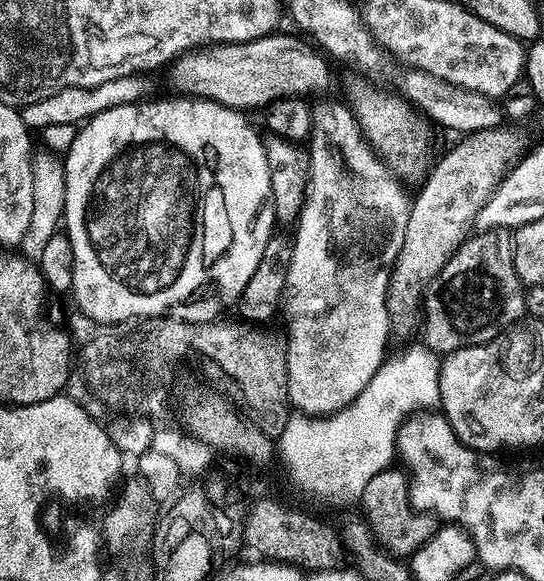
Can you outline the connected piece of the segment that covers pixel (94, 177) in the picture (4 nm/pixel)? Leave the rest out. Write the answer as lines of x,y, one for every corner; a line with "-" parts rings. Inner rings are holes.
174,98
178,100
150,100
132,104
116,106
112,109
104,109
100,113
85,121
79,127
75,141
64,154
66,166
66,211
64,213
64,231
72,242
72,254
74,255
74,287
72,297
76,303
77,311
86,315
87,321
94,324
120,324
123,322
134,322
137,316
166,316
187,325
209,324
217,321
223,315
226,307
237,305
238,299
242,297
244,286
248,286
248,278
256,274
256,266
260,266
260,258
264,254
264,246
268,246
272,233
276,228
274,219
274,200
271,198
272,186
270,185
270,171
268,170
268,158
262,145
263,137
245,120
243,113
237,108
229,108
223,104
217,104
214,100
203,100
201,98

